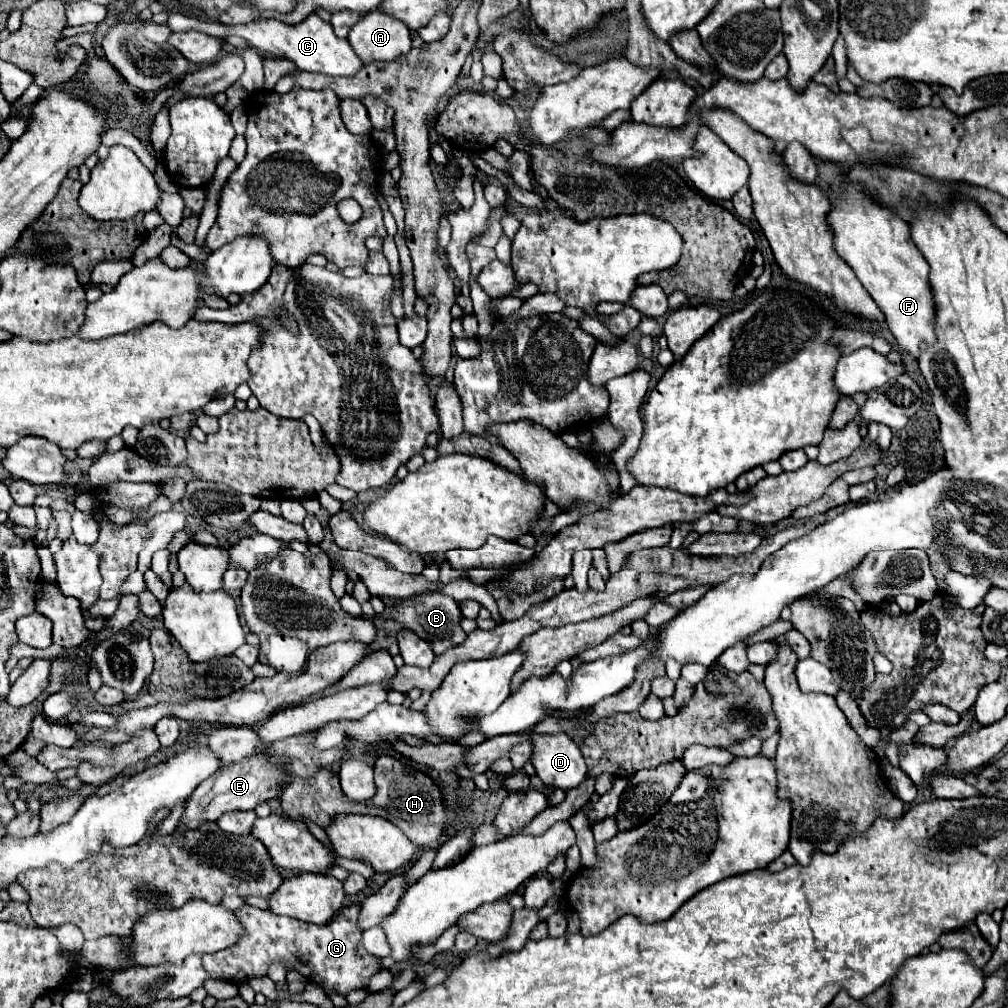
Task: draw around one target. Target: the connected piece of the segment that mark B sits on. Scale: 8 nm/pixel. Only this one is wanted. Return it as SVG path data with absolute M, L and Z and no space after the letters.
M433 594L433 596L403 600L401 604L403 604L403 608L399 604L395 604L395 614L393 614L395 620L401 622L411 632L415 632L419 638L427 640L433 646L435 654L441 654L441 652L461 644L467 638L467 634L459 626L461 610L459 610L459 606L457 606L457 602L453 598L443 596L443 594Z

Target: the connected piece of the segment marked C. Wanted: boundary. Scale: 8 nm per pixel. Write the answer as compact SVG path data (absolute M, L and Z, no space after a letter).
M309 14L309 18L305 18L297 26L289 26L279 20L259 20L259 22L251 22L245 26L223 26L219 22L199 20L199 30L205 34L219 36L219 38L227 38L233 34L241 36L257 50L267 52L275 58L291 60L299 70L307 70L307 72L321 72L327 76L347 76L349 78L349 76L355 76L363 68L361 58L357 58L349 42L337 38L331 24L323 22L317 14Z

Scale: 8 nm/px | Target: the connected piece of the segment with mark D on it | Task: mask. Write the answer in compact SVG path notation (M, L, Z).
M543 734L541 738L533 738L531 764L543 784L561 790L577 788L587 774L585 758L579 746L565 734Z

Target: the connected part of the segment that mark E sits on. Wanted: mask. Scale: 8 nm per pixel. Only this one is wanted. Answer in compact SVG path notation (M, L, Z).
M249 758L249 762L223 766L213 778L209 778L209 782L201 784L191 794L177 832L183 834L185 830L195 830L205 822L217 822L225 812L253 810L257 804L263 804L271 798L277 798L277 770L273 770L269 758Z

